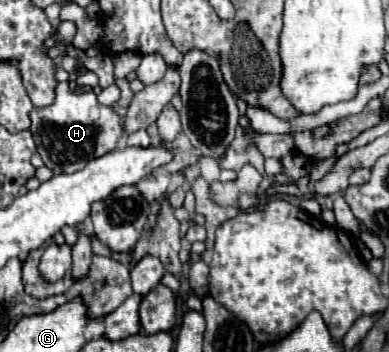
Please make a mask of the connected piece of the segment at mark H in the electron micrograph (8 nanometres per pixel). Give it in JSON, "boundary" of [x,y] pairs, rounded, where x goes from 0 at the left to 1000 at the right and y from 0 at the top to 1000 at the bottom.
{"boundary":[[[149,236],[144,281],[134,298],[108,310],[82,310],[82,361],[93,418],[118,474],[149,491],[190,491],[211,480],[226,457],[272,440],[298,418],[298,401],[314,384],[314,332],[298,327],[283,304],[267,304],[247,287],[247,270],[231,264],[185,264],[175,236]]]}

